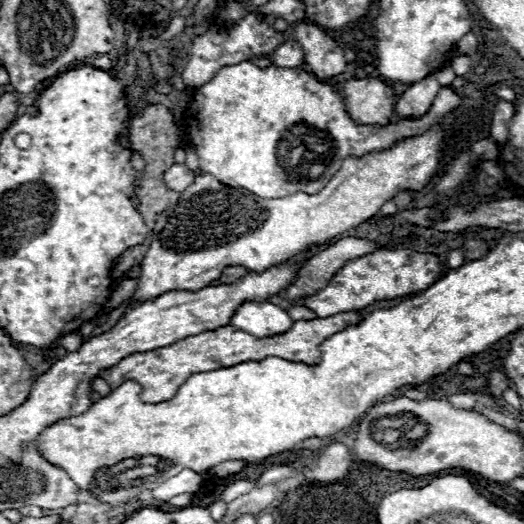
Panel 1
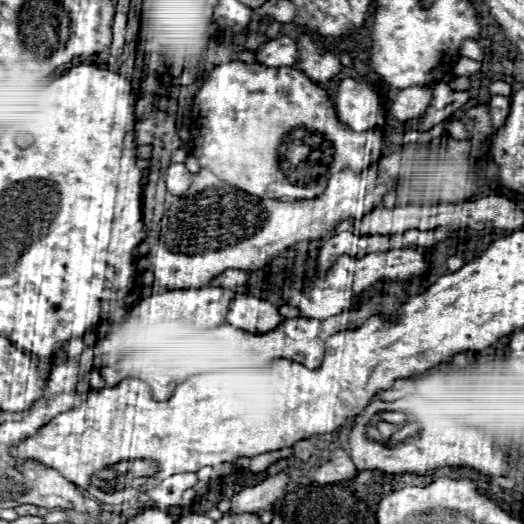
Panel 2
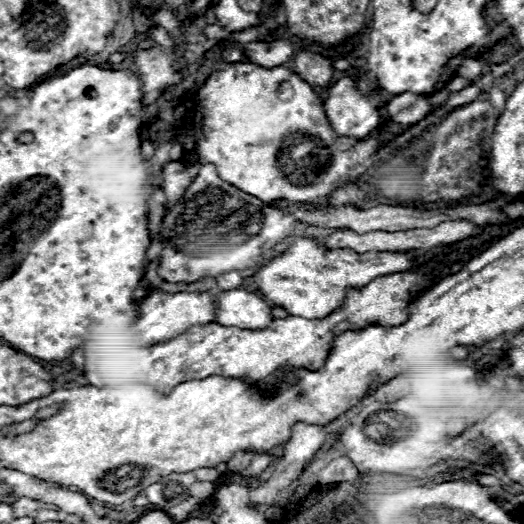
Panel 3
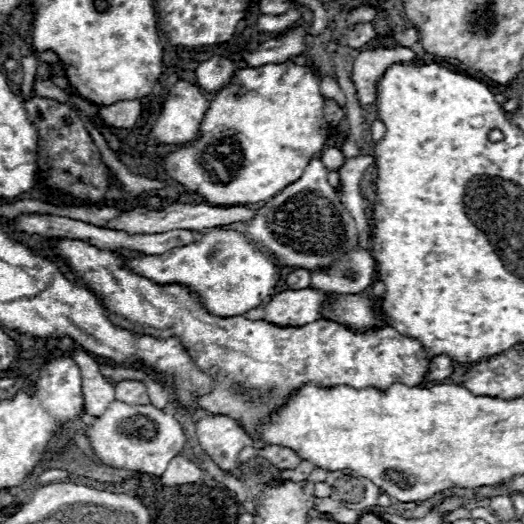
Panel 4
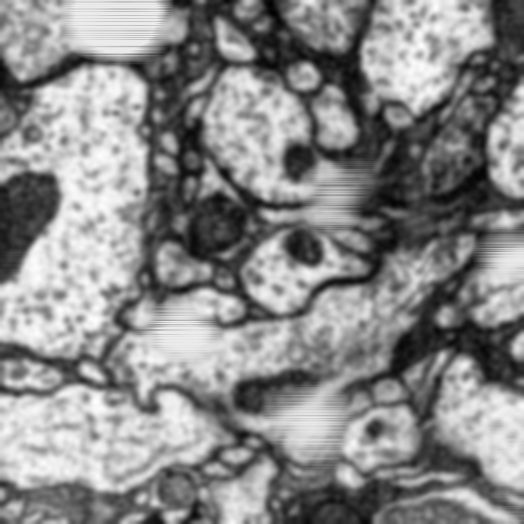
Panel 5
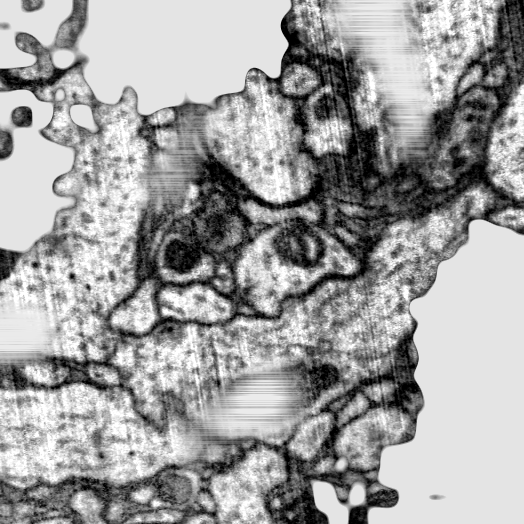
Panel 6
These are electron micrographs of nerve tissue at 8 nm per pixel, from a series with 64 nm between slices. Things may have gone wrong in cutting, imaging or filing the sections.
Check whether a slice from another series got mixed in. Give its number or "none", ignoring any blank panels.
none

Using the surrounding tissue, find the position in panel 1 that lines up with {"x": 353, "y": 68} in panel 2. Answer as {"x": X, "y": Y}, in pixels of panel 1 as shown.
{"x": 353, "y": 68}

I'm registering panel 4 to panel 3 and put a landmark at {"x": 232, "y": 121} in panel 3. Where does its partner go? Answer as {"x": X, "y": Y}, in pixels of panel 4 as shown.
{"x": 291, "y": 121}

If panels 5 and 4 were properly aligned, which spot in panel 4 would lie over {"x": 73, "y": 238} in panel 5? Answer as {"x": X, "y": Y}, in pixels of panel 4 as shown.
{"x": 450, "y": 238}

